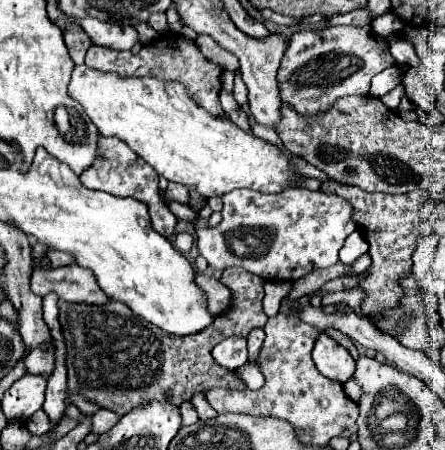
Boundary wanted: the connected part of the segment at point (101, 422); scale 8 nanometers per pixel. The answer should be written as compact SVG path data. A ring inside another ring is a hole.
M99 410L91 418L91 434L105 434L107 430L111 430L113 424L117 424L117 420L119 420L119 414L111 410Z

